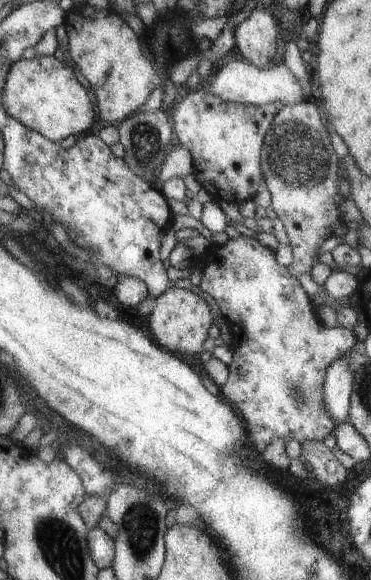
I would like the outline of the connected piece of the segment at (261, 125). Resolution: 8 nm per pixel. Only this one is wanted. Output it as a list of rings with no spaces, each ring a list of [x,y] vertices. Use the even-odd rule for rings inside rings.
[[[198,88],[174,106],[174,137],[191,152],[195,178],[201,186],[214,200],[235,203],[256,196],[264,182],[260,172],[260,148],[282,105],[279,102],[265,105],[232,103]]]

